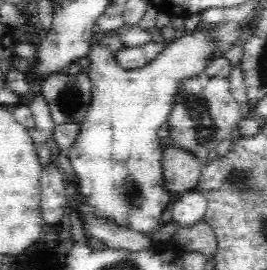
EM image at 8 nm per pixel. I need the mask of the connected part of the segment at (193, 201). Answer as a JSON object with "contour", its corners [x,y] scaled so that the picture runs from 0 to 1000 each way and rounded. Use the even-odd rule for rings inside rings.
{"contour":[[[734,700],[652,726],[637,759],[644,778],[644,815],[674,837],[697,844],[760,819],[775,741]]]}

